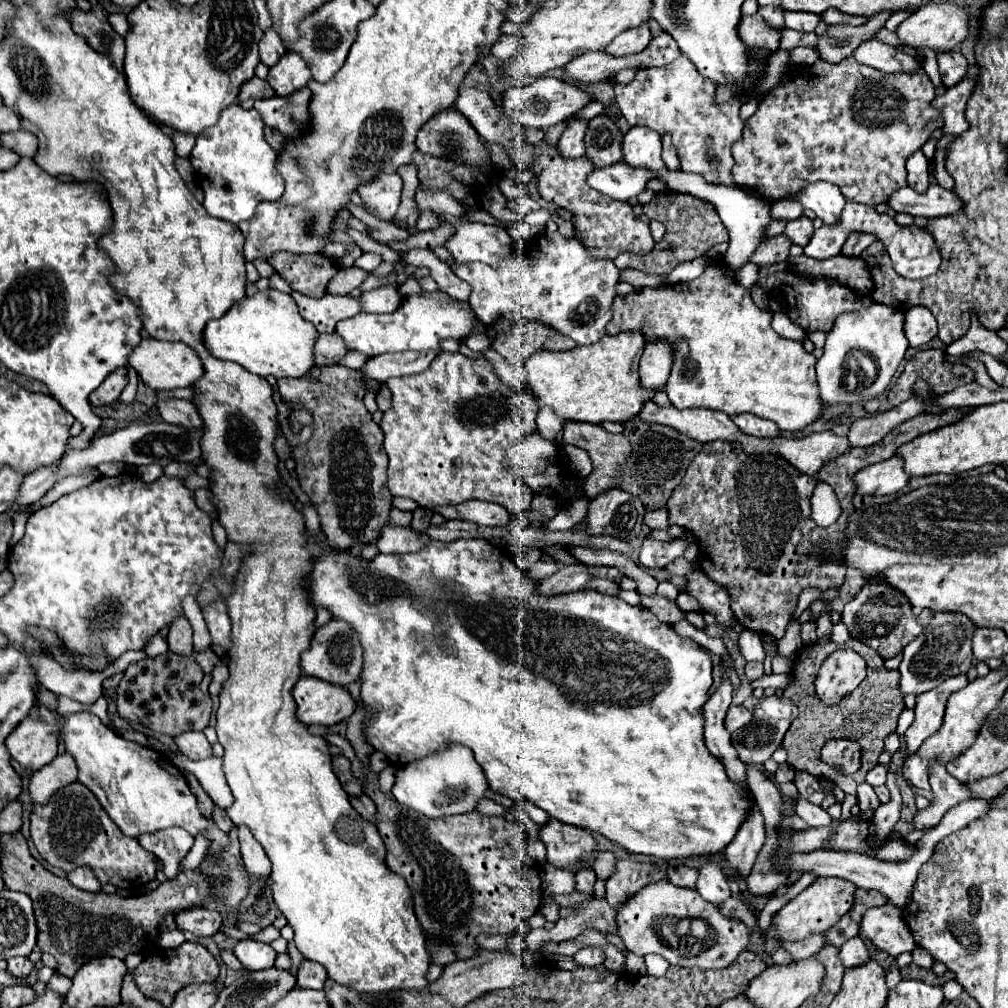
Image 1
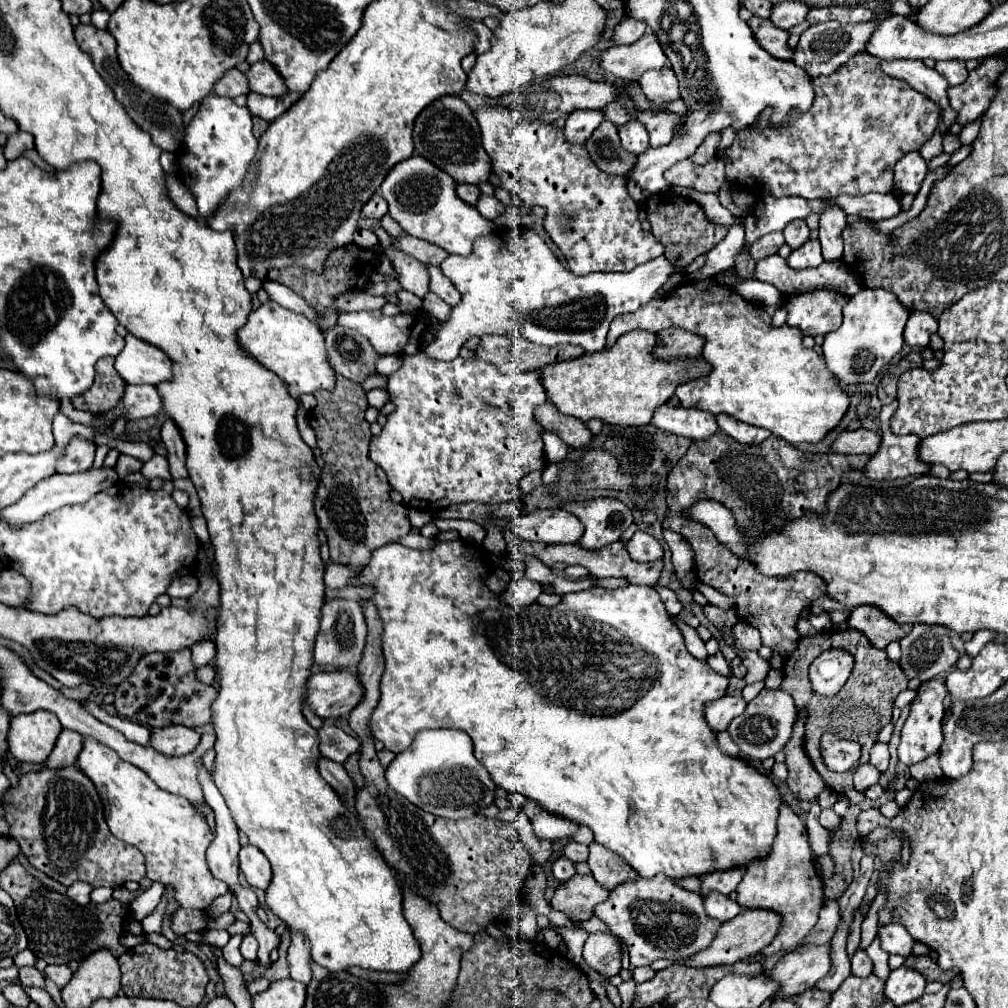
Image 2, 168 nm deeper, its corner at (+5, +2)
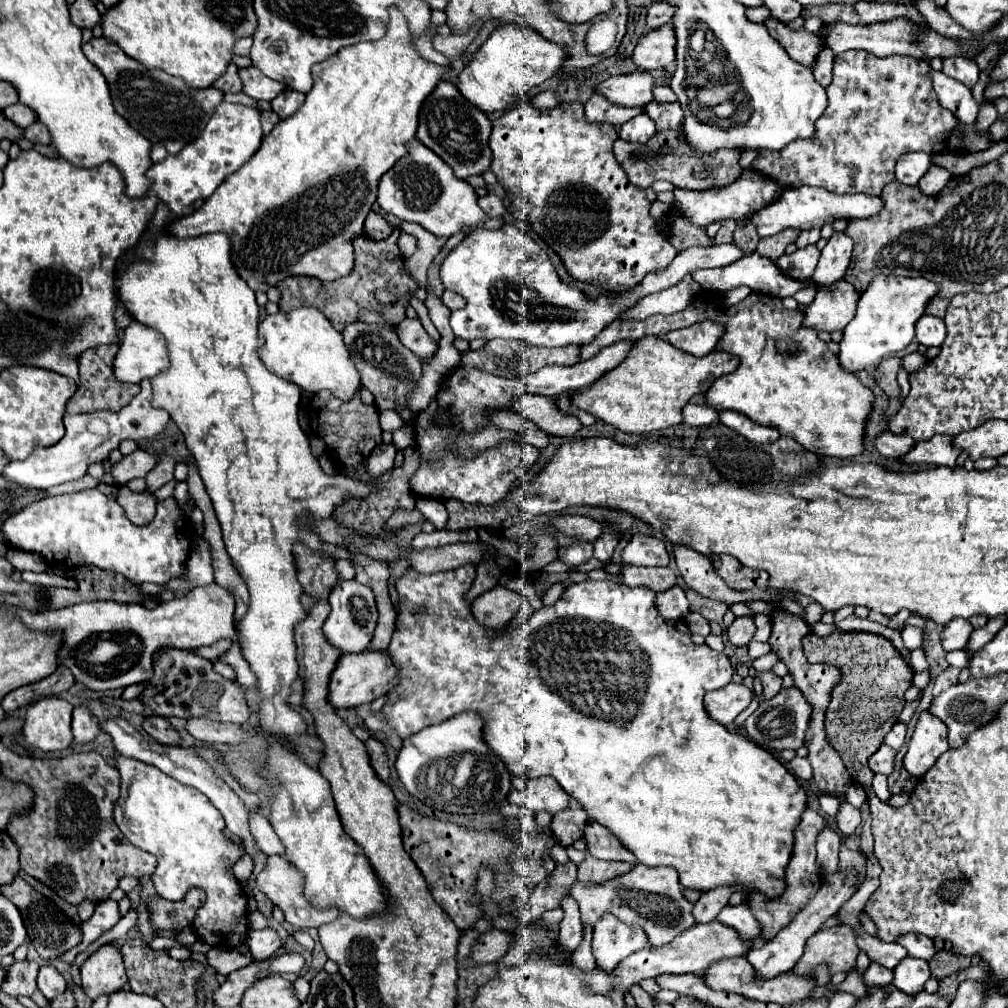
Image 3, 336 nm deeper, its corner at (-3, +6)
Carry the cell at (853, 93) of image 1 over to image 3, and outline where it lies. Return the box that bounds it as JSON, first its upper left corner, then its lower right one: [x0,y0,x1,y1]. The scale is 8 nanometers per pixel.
[752,50,992,196]

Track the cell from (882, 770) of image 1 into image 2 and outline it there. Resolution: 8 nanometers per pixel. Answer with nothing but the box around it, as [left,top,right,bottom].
[870,744,890,774]

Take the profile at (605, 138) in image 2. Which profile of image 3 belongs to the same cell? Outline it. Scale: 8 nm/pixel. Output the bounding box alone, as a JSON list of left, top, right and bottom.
[614,130,744,190]

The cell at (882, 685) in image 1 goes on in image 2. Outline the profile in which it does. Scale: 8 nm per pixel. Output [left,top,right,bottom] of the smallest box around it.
[780,628,908,804]

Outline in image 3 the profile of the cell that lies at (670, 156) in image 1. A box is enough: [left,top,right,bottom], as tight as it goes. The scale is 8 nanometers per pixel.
[646,102,684,130]

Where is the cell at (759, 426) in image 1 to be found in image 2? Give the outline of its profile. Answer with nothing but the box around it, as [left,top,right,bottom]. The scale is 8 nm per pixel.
[716,414,770,444]

